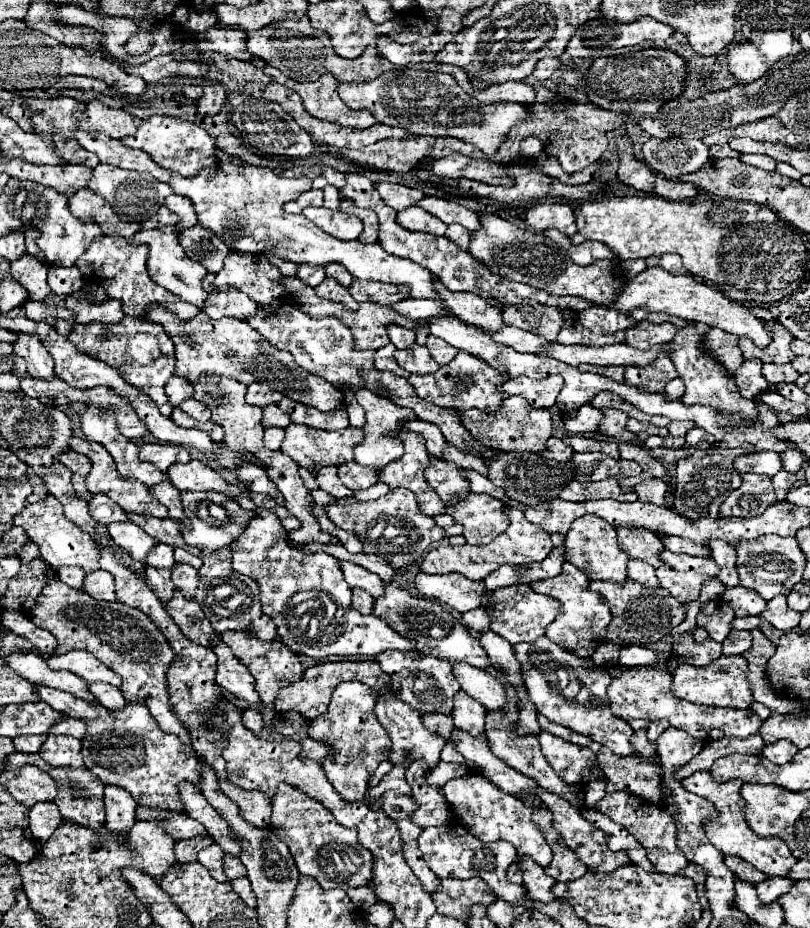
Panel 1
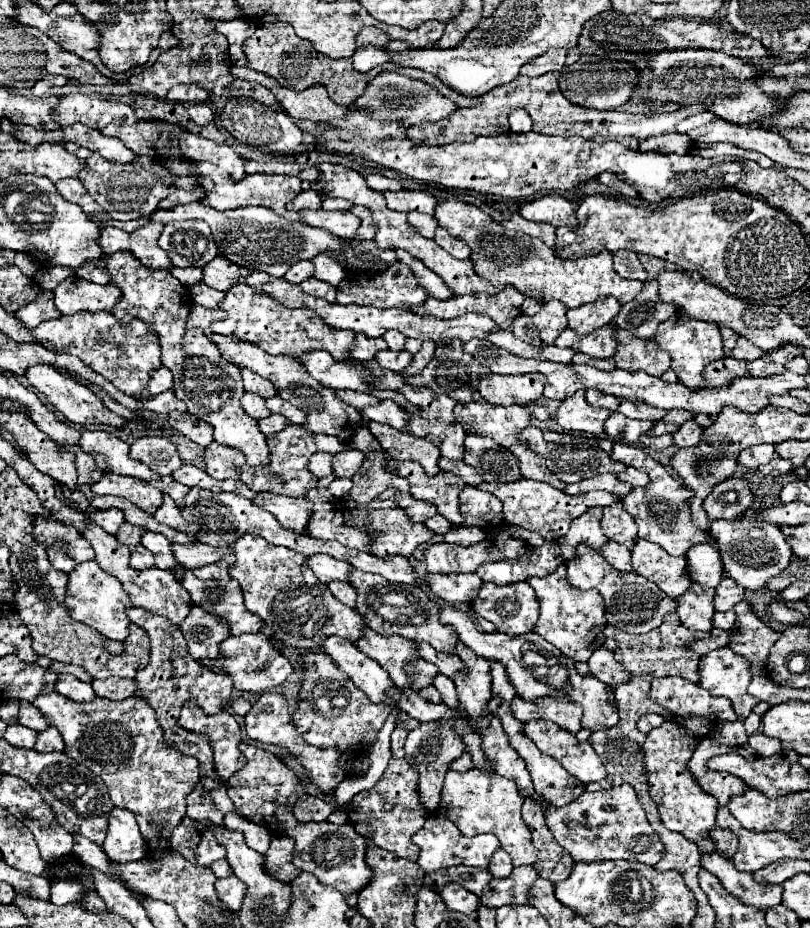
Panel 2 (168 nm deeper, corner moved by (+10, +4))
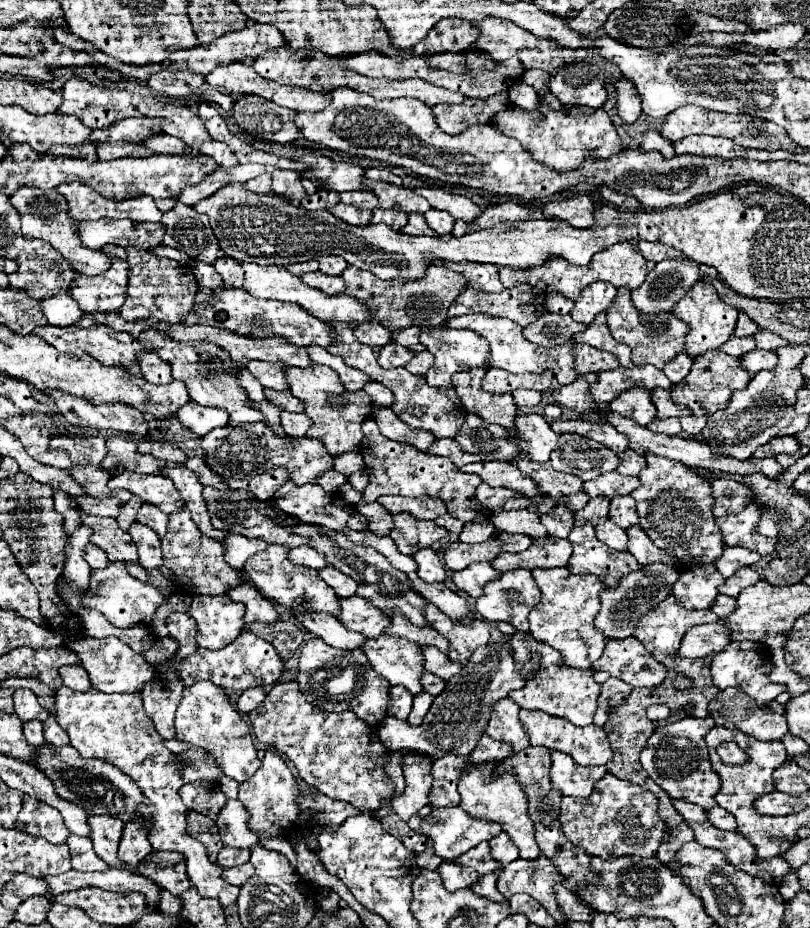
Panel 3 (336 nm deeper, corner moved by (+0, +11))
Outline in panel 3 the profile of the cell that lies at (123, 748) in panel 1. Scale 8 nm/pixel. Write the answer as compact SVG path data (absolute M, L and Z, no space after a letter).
M63 686L63 688L57 690L57 696L55 696L55 716L57 716L57 722L67 730L67 734L71 738L71 746L83 758L99 758L99 760L105 760L105 762L117 766L121 772L131 776L135 780L135 784L141 788L141 792L147 796L149 804L143 804L141 812L151 818L149 842L151 842L153 850L177 850L177 852L183 852L189 858L187 874L189 874L191 882L195 884L195 888L199 890L199 894L205 896L205 898L217 898L223 908L235 904L237 896L239 896L239 888L231 886L231 884L225 884L223 868L219 864L209 862L205 846L185 832L187 808L179 798L179 788L183 786L181 766L175 764L173 754L163 746L153 722L145 714L145 708L141 704L141 696L139 694L105 694L105 692L97 690L97 688L89 688L87 692L77 692L77 690L71 690L71 688Z

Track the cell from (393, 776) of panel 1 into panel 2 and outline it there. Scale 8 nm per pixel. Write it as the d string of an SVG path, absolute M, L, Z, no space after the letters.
M397 727L397 729L393 731L393 735L391 735L391 751L393 751L393 757L395 757L395 759L401 759L401 757L405 755L405 751L403 751L405 739L407 739L407 731L401 729L401 727Z

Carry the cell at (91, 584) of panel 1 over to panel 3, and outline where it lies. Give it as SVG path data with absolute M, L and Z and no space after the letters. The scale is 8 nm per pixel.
M111 562L105 570L91 570L91 590L95 594L83 598L85 608L99 610L117 628L131 628L131 626L147 628L147 626L151 626L155 610L163 602L167 602L167 598L157 588L133 578L129 574L127 566L121 562Z

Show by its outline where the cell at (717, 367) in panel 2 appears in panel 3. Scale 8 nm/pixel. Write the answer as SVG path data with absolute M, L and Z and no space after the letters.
M719 350L705 352L705 356L697 356L697 360L693 360L693 366L691 366L691 372L687 374L687 378L673 386L671 400L675 404L683 404L683 406L690 408L696 417L706 416L710 409L721 410L728 406L733 392L747 388L751 378L753 376L741 368L739 358L727 356Z

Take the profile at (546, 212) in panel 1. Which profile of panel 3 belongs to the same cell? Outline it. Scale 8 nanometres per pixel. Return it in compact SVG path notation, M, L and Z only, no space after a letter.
M575 196L561 202L549 202L543 208L545 218L559 218L577 228L591 228L595 206L589 196Z

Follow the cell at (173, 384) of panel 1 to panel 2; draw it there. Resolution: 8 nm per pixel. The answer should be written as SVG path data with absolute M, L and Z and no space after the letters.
M161 367L161 369L151 373L149 393L151 395L159 395L159 393L163 393L167 389L173 389L173 373L167 367Z

